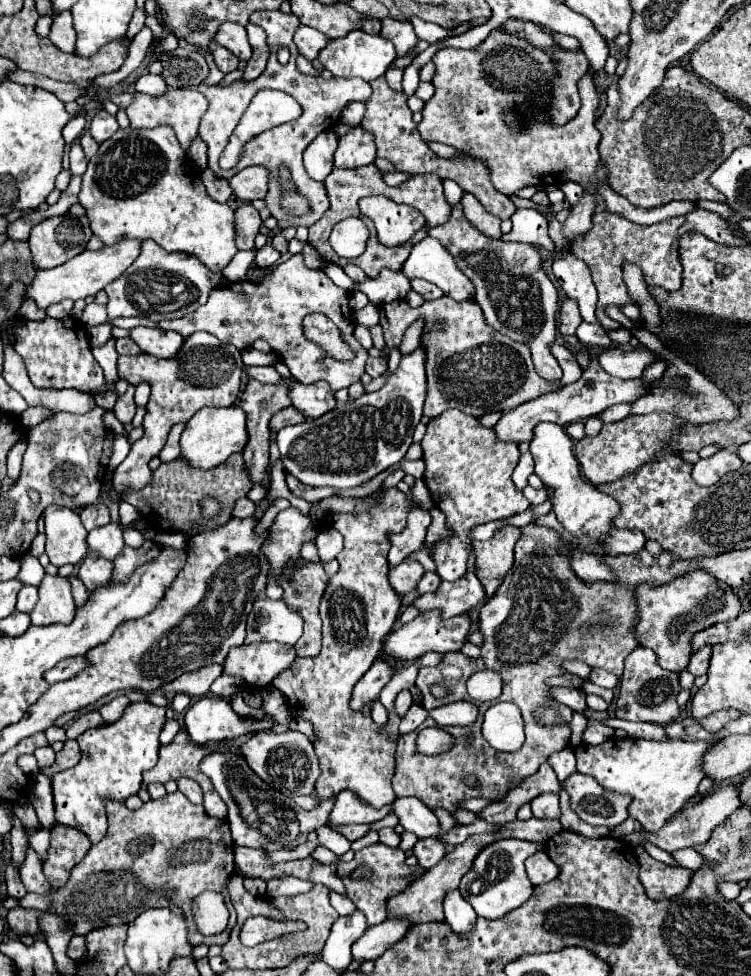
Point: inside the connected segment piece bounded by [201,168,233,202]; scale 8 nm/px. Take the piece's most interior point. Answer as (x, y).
(219, 188)

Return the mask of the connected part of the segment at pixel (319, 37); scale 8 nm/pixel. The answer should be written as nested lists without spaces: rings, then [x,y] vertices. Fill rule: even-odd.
[[[301,24],[301,26],[297,28],[295,36],[293,36],[293,42],[295,42],[299,54],[303,54],[305,58],[313,60],[313,58],[317,58],[319,50],[321,50],[329,40],[325,38],[325,34],[317,32],[315,28],[307,28],[307,26]]]

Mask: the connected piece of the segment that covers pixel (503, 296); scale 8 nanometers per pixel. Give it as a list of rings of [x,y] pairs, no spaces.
[[[461,204],[453,208],[447,224],[431,230],[431,238],[441,242],[453,256],[457,268],[475,284],[475,302],[481,306],[485,322],[511,340],[527,342],[527,346],[531,346],[535,370],[541,378],[561,378],[561,368],[547,348],[557,336],[557,312],[561,300],[555,284],[543,270],[539,253],[529,244],[501,242],[481,234],[467,222]]]

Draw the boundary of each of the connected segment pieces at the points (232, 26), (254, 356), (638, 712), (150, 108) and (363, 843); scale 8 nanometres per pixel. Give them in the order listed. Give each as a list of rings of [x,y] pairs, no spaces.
[[[223,22],[217,30],[215,42],[221,46],[227,46],[233,54],[237,54],[241,60],[251,58],[251,46],[247,40],[247,30],[241,24],[235,22]]]
[[[255,348],[243,350],[243,362],[247,366],[273,366],[279,360],[281,360],[281,356],[275,350],[271,350],[271,352],[259,352]]]
[[[635,648],[627,660],[625,670],[619,682],[619,694],[615,698],[615,716],[633,722],[653,722],[653,724],[669,724],[677,720],[683,708],[677,704],[677,694],[681,692],[679,674],[665,670],[657,664],[657,656],[649,648]]]
[[[179,88],[169,90],[165,96],[153,98],[147,94],[135,94],[133,102],[127,106],[127,116],[131,122],[131,128],[159,128],[159,126],[171,126],[181,142],[183,152],[189,152],[191,142],[198,136],[200,121],[209,108],[207,98],[191,88]]]
[[[370,830],[365,836],[353,842],[351,844],[351,849],[356,852],[377,842],[379,842],[378,832],[375,830]]]

